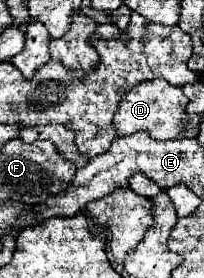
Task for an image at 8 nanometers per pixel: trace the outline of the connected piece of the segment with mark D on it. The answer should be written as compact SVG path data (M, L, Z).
M164 79L142 81L134 85L128 93L124 93L124 97L118 103L118 111L112 119L116 137L146 131L152 139L178 139L184 133L186 105L188 105L188 97L184 95L182 87L174 87Z

